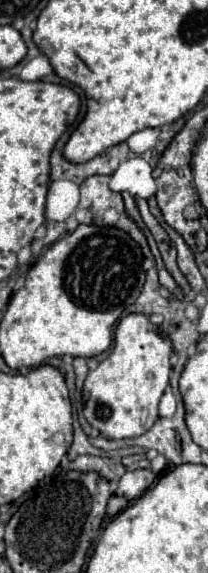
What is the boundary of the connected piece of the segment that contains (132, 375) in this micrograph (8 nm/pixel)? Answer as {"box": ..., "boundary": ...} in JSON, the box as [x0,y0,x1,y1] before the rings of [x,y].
{"box":[84,313,170,439],"boundary":[[[142,313],[126,315],[114,335],[112,353],[84,381],[84,417],[108,439],[140,437],[158,419],[158,403],[170,379],[170,339]]]}

